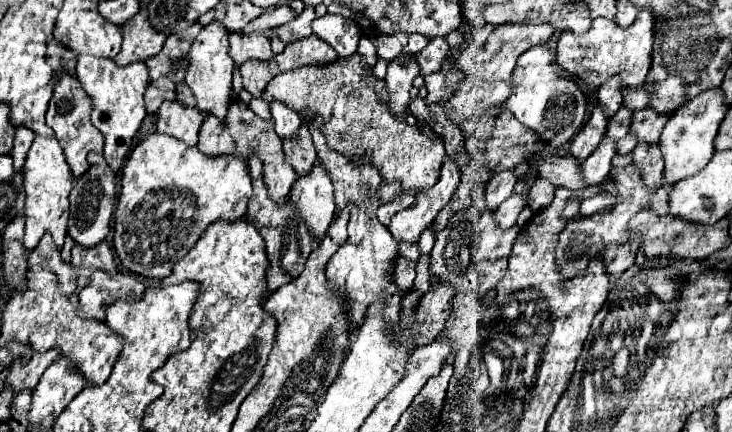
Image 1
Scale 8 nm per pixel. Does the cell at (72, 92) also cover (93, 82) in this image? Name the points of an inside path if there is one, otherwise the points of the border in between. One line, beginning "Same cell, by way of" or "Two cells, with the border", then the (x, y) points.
Two cells, with the border (75, 73), (78, 76), (78, 80), (82, 83), (83, 89), (86, 90), (91, 98), (92, 124), (102, 132), (105, 138), (102, 154)

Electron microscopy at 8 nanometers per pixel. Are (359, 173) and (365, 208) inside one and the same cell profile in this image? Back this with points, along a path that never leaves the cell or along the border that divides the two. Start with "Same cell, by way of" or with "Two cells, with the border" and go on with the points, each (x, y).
Same cell, by way of (355, 190)

